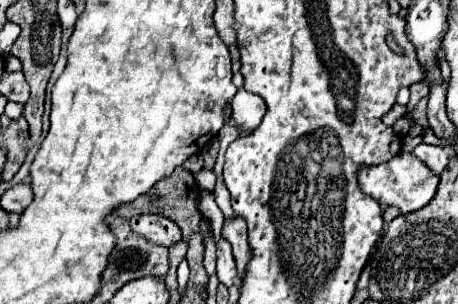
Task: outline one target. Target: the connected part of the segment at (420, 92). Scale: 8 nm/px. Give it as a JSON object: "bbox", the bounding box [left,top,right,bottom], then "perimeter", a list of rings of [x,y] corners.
{"bbox":[407,81,429,115],"perimeter":[[[419,81],[419,83],[415,83],[415,85],[411,85],[409,87],[409,91],[411,91],[411,99],[409,99],[409,103],[407,103],[407,115],[411,115],[413,113],[413,109],[415,109],[415,105],[429,93],[429,87],[427,87],[427,83],[425,81]]]}

